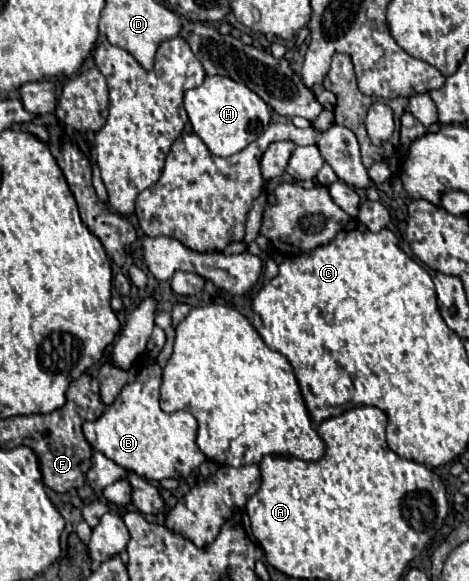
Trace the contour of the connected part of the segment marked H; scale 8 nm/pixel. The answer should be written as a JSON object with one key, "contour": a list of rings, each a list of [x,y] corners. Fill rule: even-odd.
{"contour":[[[206,76],[202,86],[184,94],[184,106],[194,132],[214,156],[226,158],[240,152],[270,126],[270,110],[266,102],[246,84],[238,84],[226,76]]]}

